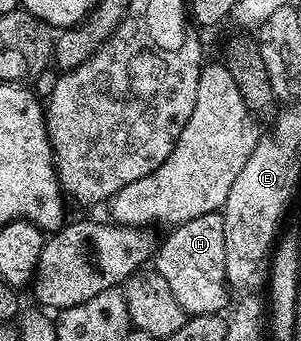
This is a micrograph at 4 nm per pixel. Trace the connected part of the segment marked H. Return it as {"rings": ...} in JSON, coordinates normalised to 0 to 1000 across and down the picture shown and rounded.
{"rings":[[[734,622],[681,625],[575,663],[551,698],[535,698],[505,757],[508,786],[545,806],[585,889],[621,924],[734,921],[751,894],[751,798],[744,795],[744,642]]]}

